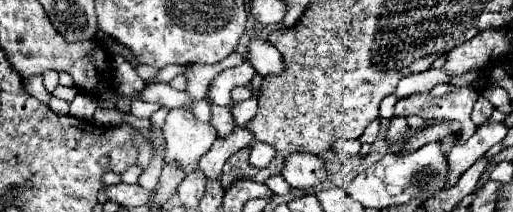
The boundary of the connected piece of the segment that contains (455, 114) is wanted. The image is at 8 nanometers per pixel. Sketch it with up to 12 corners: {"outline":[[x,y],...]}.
{"outline":[[455,88],[433,98],[413,94],[395,106],[395,116],[425,120],[471,120],[477,92]]}

